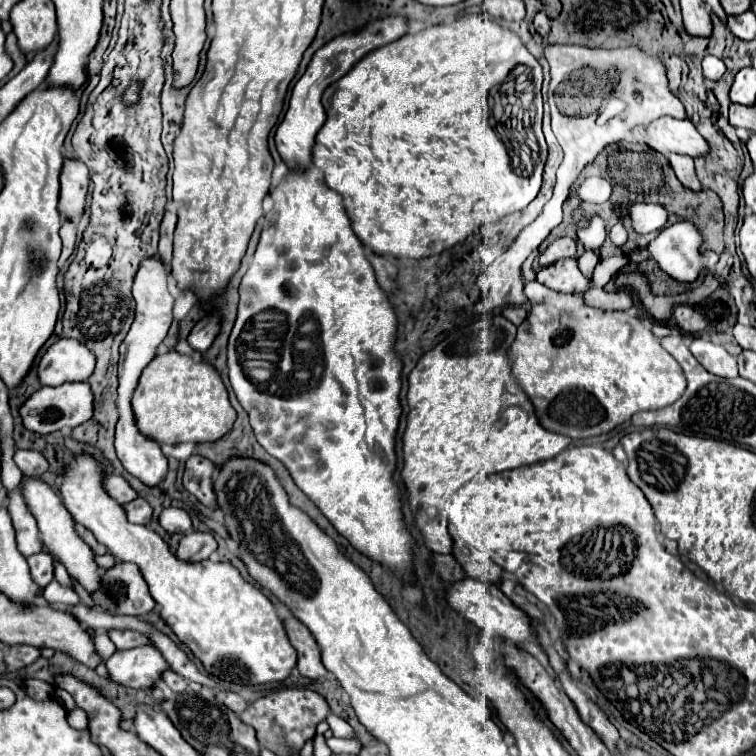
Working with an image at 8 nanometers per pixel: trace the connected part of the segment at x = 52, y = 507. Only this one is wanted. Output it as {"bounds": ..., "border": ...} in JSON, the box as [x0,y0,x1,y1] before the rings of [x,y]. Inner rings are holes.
{"bounds":[19,477,103,595],"border":[[[23,477],[21,485],[19,485],[19,491],[29,507],[29,511],[33,513],[33,517],[37,519],[37,525],[39,525],[39,533],[41,533],[41,541],[45,545],[45,551],[57,559],[59,563],[65,565],[67,573],[77,581],[81,583],[81,587],[93,595],[97,593],[101,587],[103,587],[103,575],[101,575],[101,569],[99,565],[95,563],[95,553],[93,549],[79,537],[77,529],[75,529],[75,521],[73,517],[69,517],[69,511],[65,509],[65,505],[61,503],[59,495],[55,493],[55,489],[51,489],[43,479],[37,479],[37,477]]]}

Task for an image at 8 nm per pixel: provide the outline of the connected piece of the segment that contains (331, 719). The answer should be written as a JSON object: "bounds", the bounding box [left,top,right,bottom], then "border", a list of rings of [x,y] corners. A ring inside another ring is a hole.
{"bounds":[327,715,355,739],"border":[[[329,715],[327,723],[329,723],[335,737],[341,737],[341,739],[353,739],[355,737],[355,731],[351,729],[351,725],[345,719],[341,719],[337,715]]]}

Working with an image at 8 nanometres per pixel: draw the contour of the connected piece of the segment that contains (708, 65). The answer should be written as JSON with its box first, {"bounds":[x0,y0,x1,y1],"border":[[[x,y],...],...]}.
{"bounds":[703,55,725,81],"border":[[[707,55],[707,57],[703,59],[703,75],[705,75],[707,79],[719,81],[719,79],[723,77],[723,73],[725,73],[725,63],[723,63],[721,59],[717,59],[717,57],[713,57],[713,55]]]}

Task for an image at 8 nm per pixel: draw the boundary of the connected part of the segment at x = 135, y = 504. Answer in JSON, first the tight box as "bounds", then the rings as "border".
{"bounds":[123,499,153,525],"border":[[[135,499],[127,505],[123,505],[127,511],[127,519],[131,523],[141,523],[141,525],[149,525],[151,517],[153,517],[153,507],[145,501],[145,499]]]}

